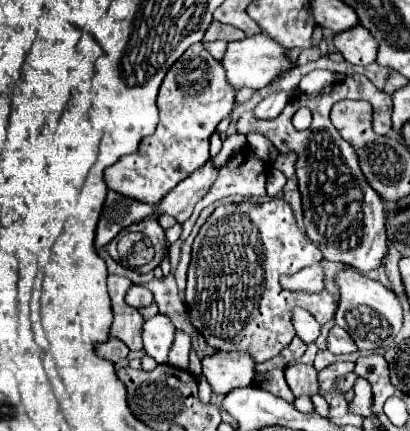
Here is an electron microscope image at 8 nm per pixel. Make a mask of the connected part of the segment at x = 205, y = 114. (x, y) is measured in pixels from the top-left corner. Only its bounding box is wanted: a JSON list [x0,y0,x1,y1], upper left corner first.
[105,43,235,205]

